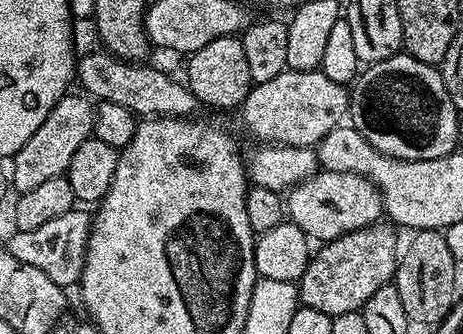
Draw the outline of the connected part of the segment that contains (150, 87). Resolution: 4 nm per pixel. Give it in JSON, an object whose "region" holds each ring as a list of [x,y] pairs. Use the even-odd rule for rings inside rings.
{"region":[[[98,52],[78,59],[77,82],[84,86],[92,99],[99,102],[112,102],[129,108],[137,116],[157,118],[185,118],[196,113],[197,103],[193,92],[182,81],[170,78],[163,70],[154,70],[148,64],[124,62],[114,54]],[[91,94],[92,95],[91,95]],[[95,97],[95,98],[94,98]]]}

